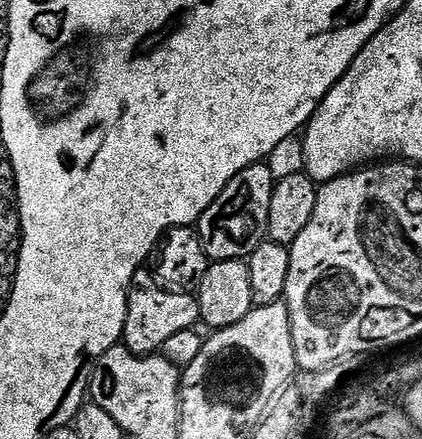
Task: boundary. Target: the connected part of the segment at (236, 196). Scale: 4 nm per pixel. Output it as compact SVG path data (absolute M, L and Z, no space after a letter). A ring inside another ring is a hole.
M267 162L255 163L242 169L242 173L238 173L238 177L234 177L234 181L230 181L230 185L222 189L210 209L202 213L198 224L200 240L209 260L247 260L254 253L254 249L258 249L258 245L265 242L270 221L270 197L276 188L276 181Z

